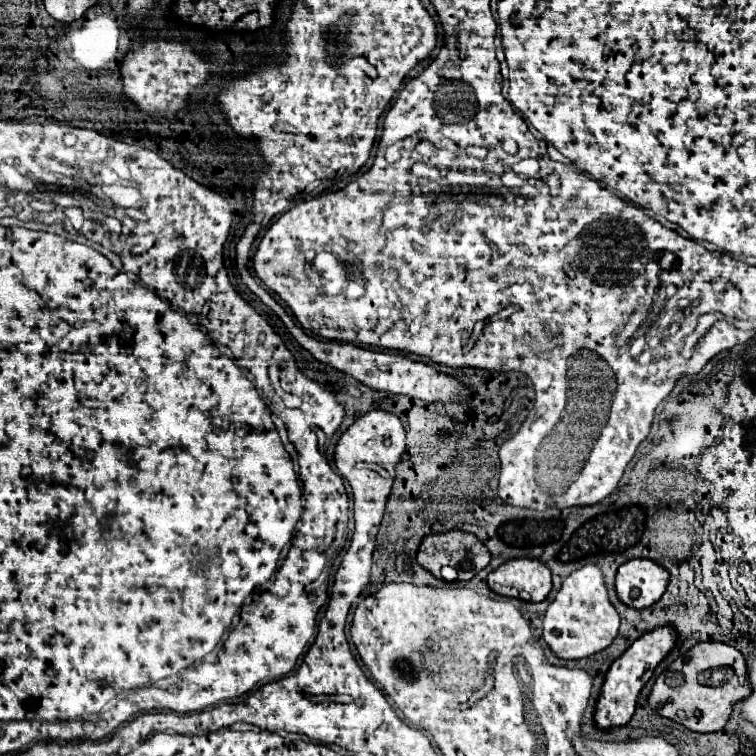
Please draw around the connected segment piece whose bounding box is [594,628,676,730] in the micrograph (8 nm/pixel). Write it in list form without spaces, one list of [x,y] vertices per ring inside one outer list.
[[[658,628],[654,632],[644,634],[642,638],[638,638],[620,658],[616,658],[612,662],[612,666],[606,672],[598,702],[596,702],[596,710],[594,710],[594,726],[600,730],[608,730],[608,728],[618,728],[618,726],[626,726],[636,710],[636,698],[642,690],[642,686],[650,680],[654,668],[666,658],[666,654],[674,648],[676,644],[676,630],[672,628]]]

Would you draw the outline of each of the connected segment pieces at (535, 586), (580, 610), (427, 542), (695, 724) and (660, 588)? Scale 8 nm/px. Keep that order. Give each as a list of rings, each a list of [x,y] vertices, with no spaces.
[[[518,558],[490,572],[488,588],[508,598],[518,598],[520,592],[528,592],[532,602],[542,602],[552,590],[552,578],[550,570],[542,562],[532,558]]]
[[[588,564],[572,572],[564,580],[562,588],[556,594],[556,600],[546,610],[542,638],[558,658],[578,660],[606,650],[618,636],[618,626],[620,616],[608,600],[602,572],[598,566]]]
[[[450,530],[446,534],[426,536],[416,560],[436,578],[440,578],[442,566],[452,566],[456,568],[460,582],[466,582],[488,566],[490,552],[474,534]]]
[[[700,642],[676,658],[654,682],[648,694],[648,706],[672,722],[694,732],[718,732],[726,726],[732,706],[750,696],[744,656],[722,642]]]
[[[646,558],[628,560],[618,568],[616,594],[626,606],[642,610],[662,598],[668,580],[670,574],[660,564]]]

